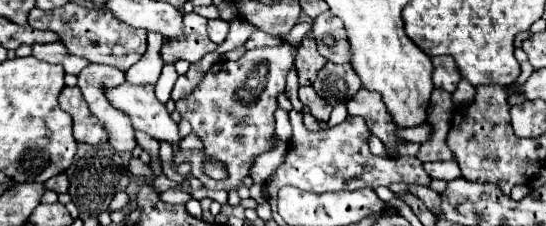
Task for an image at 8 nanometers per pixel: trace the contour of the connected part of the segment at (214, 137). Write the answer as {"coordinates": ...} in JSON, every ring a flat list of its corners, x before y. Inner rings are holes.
{"coordinates":[[282,43,276,47,250,49,238,61,220,59,210,67,210,71,204,75,204,79,186,99,176,101,178,113,186,117,192,125,192,131,200,135,204,151,176,151,174,159,176,163,190,161,192,175,200,179,206,189,230,191,238,187,248,175,254,157,268,151,274,133,274,109,278,105,276,97,278,93,284,93,286,75,294,67,294,57,296,57,296,47],[248,79,256,79,258,87,248,89,246,87],[206,159,224,163,228,177,222,181,208,177,204,173]]}

